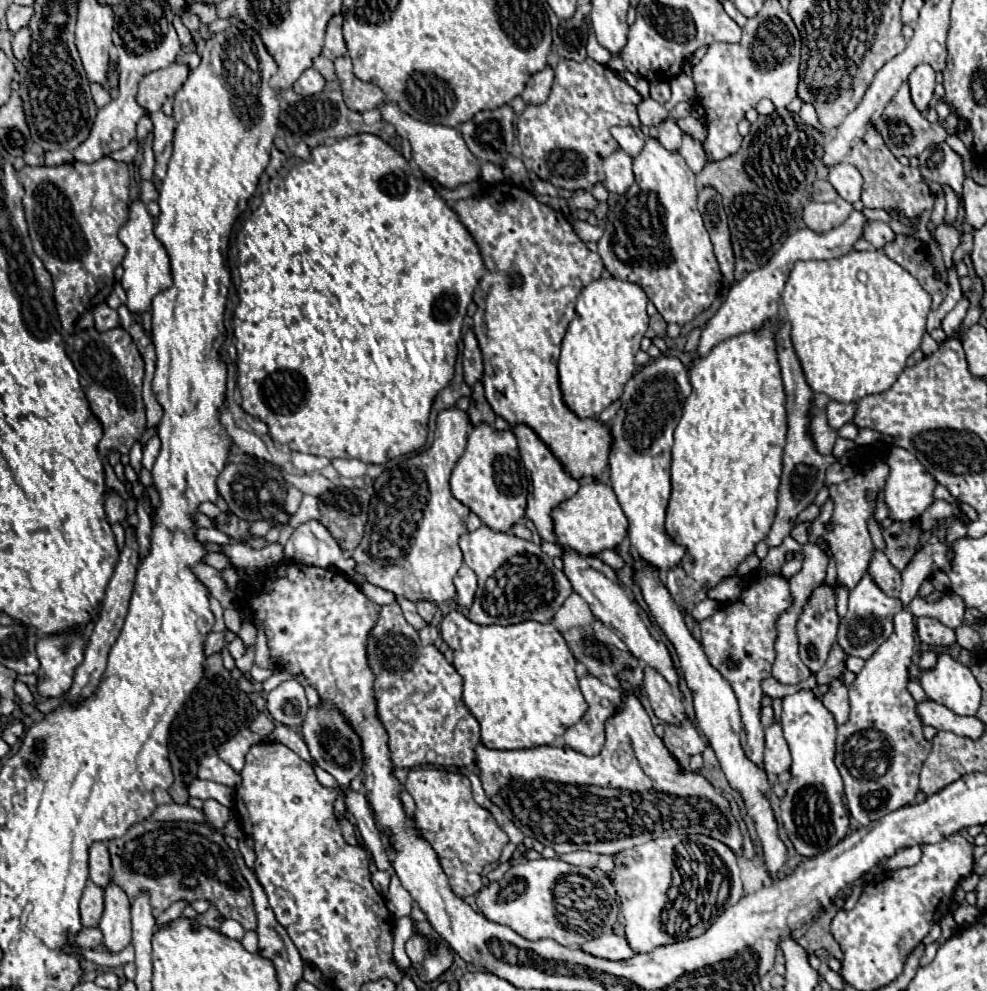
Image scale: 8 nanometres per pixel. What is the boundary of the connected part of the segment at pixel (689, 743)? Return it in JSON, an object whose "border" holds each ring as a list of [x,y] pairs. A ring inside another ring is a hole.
{"border":[[[686,720],[680,726],[666,726],[664,730],[664,744],[676,758],[680,770],[690,770],[690,756],[702,754],[706,748],[700,732],[692,726],[690,720]]]}

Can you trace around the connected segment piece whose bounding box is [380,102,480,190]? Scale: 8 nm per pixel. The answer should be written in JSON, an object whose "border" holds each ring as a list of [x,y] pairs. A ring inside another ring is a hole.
{"border":[[[386,102],[384,106],[380,106],[380,112],[382,112],[384,120],[390,122],[396,128],[396,132],[410,142],[412,158],[418,164],[418,168],[424,172],[426,178],[434,180],[436,184],[440,184],[448,190],[454,190],[462,184],[480,180],[480,162],[466,148],[466,144],[462,140],[462,134],[456,128],[442,126],[442,124],[426,124],[426,122],[414,120],[412,116],[402,112],[394,102]]]}

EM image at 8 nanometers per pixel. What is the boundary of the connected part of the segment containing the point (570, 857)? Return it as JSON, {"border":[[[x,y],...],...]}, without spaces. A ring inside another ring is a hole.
{"border":[[[570,852],[560,856],[564,862],[568,864],[576,864],[576,866],[588,866],[588,868],[596,868],[598,864],[598,856],[592,852]]]}

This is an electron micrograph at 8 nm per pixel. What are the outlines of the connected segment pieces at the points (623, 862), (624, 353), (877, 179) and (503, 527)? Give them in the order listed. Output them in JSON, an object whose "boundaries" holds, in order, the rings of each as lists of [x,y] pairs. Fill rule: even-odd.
{"boundaries":[[[[677,834],[674,838],[658,838],[658,840],[650,840],[646,844],[628,848],[624,852],[618,852],[618,860],[612,870],[612,882],[620,896],[620,912],[624,916],[626,940],[636,954],[648,954],[656,946],[666,946],[676,941],[673,936],[664,934],[660,914],[664,908],[664,894],[672,884],[672,870],[676,868],[674,866],[675,848],[682,841],[683,836]]],[[[616,276],[598,278],[580,292],[576,316],[562,340],[560,354],[560,388],[564,402],[580,418],[598,416],[624,392],[628,378],[632,378],[636,370],[634,356],[648,330],[646,304],[648,296],[640,286]]],[[[876,128],[866,130],[862,140],[852,148],[848,162],[854,164],[864,178],[862,202],[866,208],[884,208],[884,210],[894,208],[896,212],[904,212],[904,216],[910,216],[910,218],[922,214],[924,210],[932,210],[934,196],[928,190],[928,186],[922,182],[920,170],[912,168],[912,166],[902,166],[894,158],[894,154],[886,148],[886,144]]],[[[488,424],[474,426],[468,436],[466,452],[452,470],[450,488],[452,496],[468,506],[482,524],[492,530],[510,532],[510,528],[524,518],[528,496],[528,480],[512,430],[498,432]]]]}

